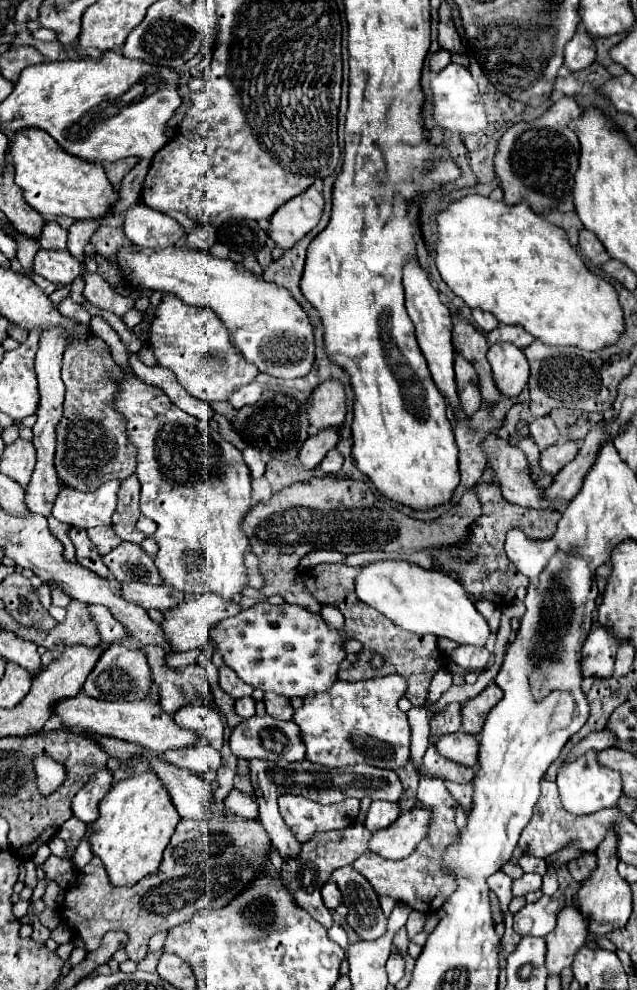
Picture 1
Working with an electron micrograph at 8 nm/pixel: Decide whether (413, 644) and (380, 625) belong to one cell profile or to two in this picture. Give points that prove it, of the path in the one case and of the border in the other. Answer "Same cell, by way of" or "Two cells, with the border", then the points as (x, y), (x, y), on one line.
Same cell, by way of (387, 642)

